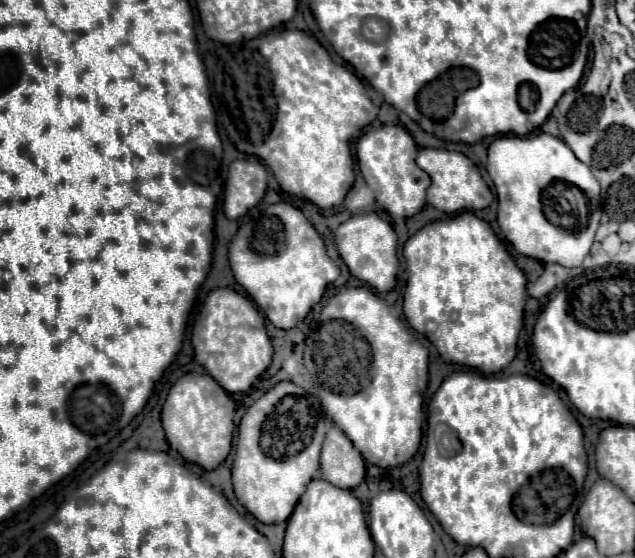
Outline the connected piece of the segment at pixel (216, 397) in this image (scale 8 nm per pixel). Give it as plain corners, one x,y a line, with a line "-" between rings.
184,374
168,392
162,406
162,428
172,450
204,470
218,468
232,448
234,400
208,374

